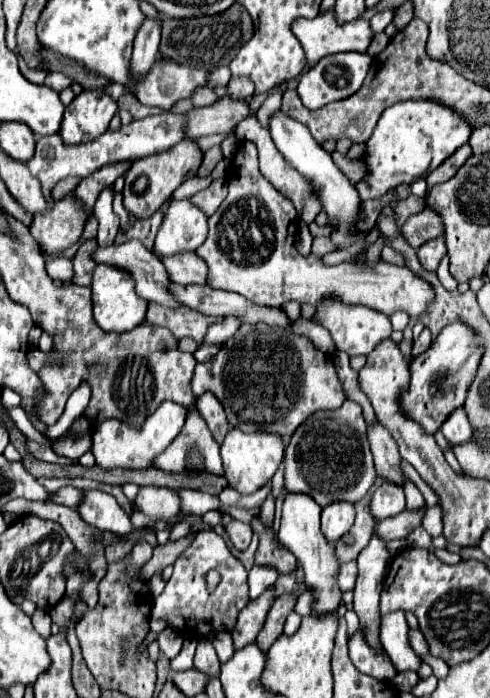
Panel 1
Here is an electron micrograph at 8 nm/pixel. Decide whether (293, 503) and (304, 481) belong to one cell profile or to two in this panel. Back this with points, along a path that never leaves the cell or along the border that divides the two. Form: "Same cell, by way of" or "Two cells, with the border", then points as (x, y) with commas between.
Two cells, with the border (288, 493), (301, 492), (304, 494), (309, 494), (322, 507)

